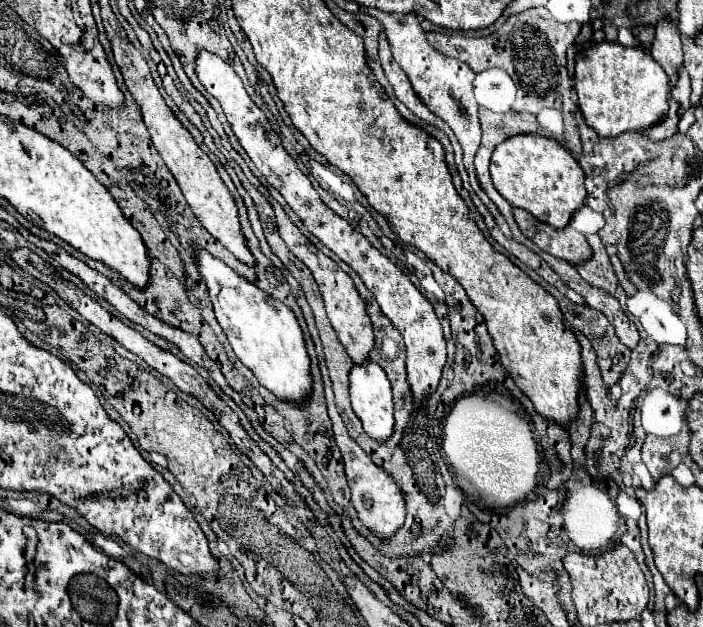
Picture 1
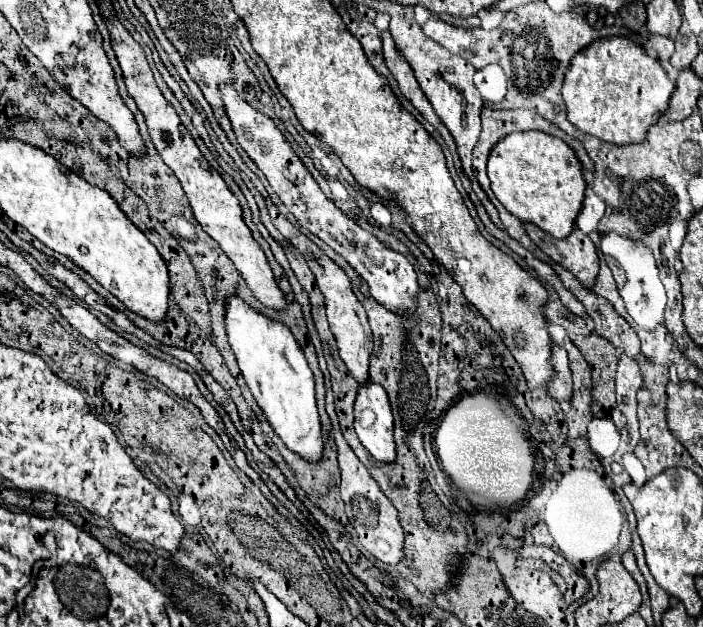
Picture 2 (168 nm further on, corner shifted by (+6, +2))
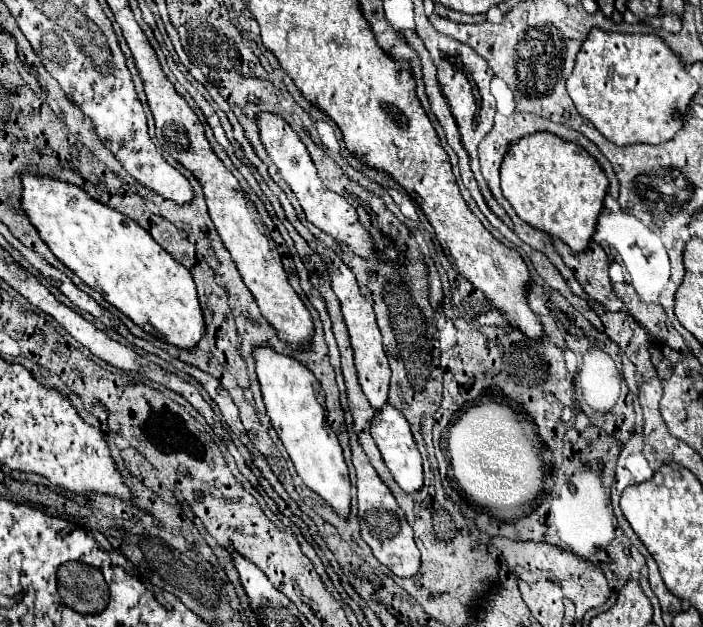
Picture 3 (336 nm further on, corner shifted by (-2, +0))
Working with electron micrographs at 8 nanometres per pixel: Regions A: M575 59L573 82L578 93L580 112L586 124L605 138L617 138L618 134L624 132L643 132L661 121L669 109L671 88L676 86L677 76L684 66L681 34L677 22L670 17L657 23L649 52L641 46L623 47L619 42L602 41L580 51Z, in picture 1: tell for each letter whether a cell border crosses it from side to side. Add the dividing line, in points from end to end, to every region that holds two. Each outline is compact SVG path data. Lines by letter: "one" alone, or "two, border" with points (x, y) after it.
A: two, border (649, 52), (662, 67), (671, 87)

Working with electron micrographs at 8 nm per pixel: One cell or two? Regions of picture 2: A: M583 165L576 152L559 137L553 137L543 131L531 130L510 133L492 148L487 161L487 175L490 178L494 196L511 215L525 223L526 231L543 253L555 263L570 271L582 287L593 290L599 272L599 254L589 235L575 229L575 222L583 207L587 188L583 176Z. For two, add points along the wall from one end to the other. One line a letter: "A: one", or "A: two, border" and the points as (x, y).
A: two, border (525, 224), (533, 223), (557, 238), (564, 238), (574, 229)

